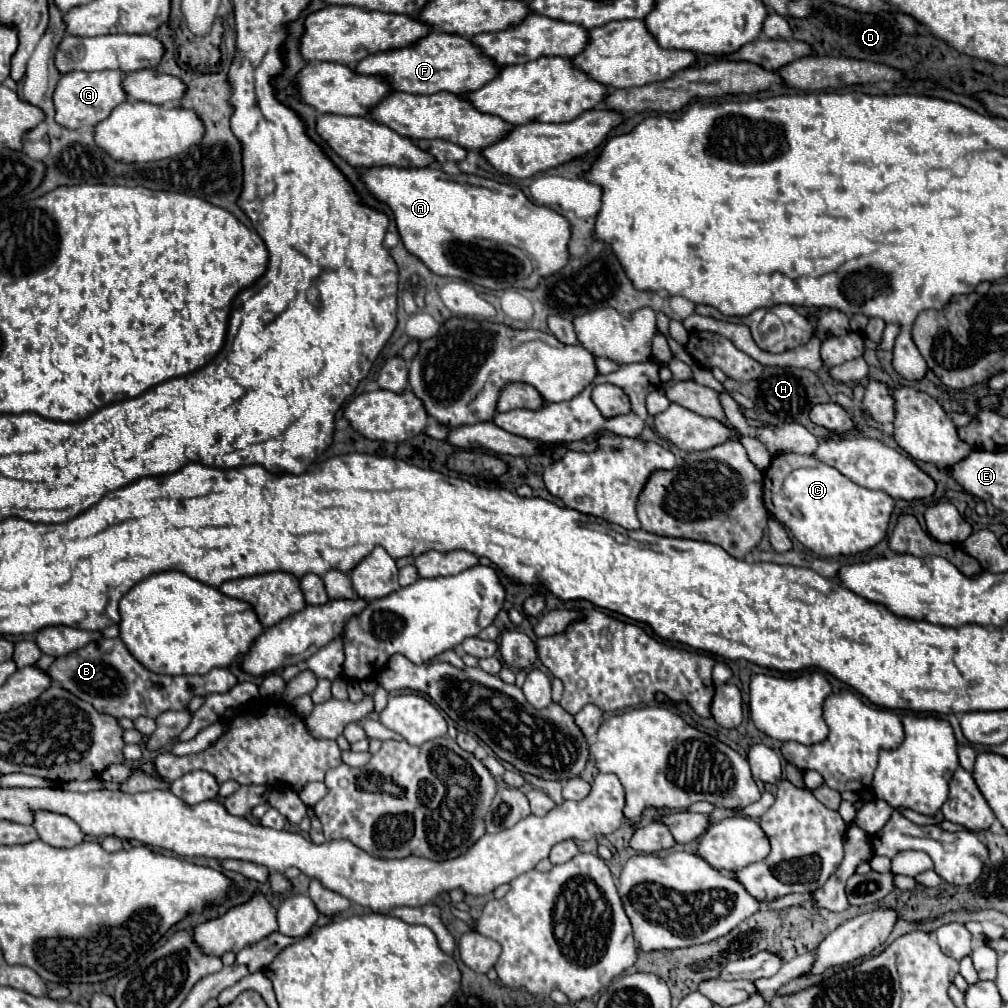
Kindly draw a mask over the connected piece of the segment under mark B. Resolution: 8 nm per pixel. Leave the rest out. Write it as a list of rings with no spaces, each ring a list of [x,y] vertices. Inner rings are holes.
[[[100,638],[66,656],[58,656],[48,668],[48,676],[76,698],[92,704],[98,712],[114,718],[158,718],[166,710],[184,710],[192,696],[208,696],[212,692],[228,692],[238,680],[228,668],[214,668],[204,676],[164,676],[146,670],[124,646],[120,638]]]

